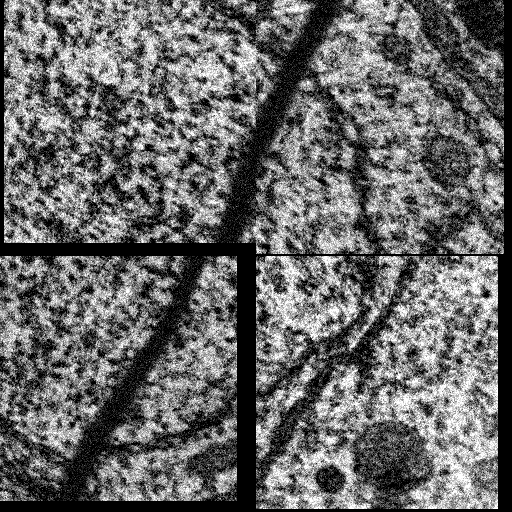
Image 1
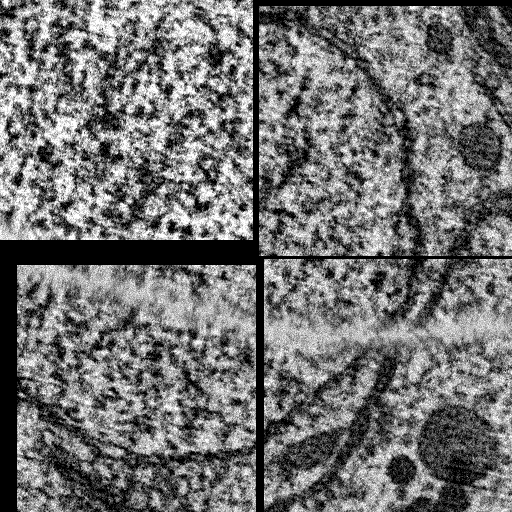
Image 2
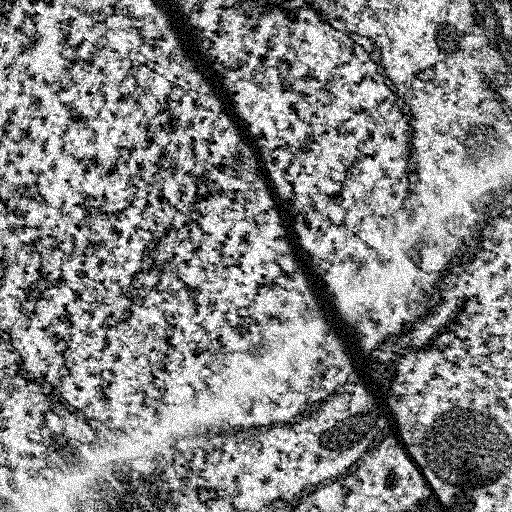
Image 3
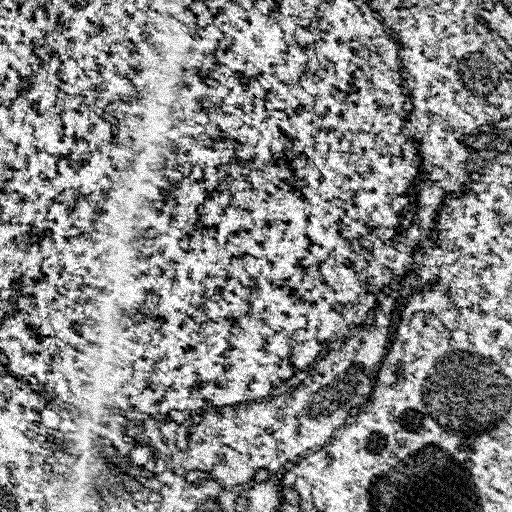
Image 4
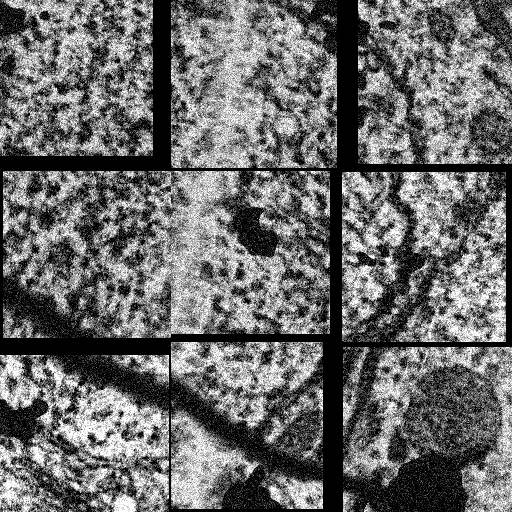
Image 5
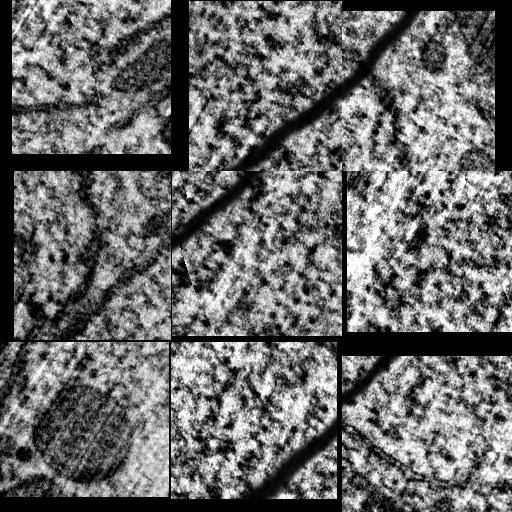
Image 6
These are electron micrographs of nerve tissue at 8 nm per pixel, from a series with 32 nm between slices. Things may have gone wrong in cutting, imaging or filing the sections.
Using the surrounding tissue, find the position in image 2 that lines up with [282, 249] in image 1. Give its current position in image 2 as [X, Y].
[327, 239]

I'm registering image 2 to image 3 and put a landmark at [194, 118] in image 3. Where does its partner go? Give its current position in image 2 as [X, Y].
[129, 115]

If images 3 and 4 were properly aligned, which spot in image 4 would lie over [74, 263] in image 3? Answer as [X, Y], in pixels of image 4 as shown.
[54, 259]

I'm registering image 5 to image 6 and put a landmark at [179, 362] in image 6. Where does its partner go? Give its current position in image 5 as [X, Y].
[116, 45]

